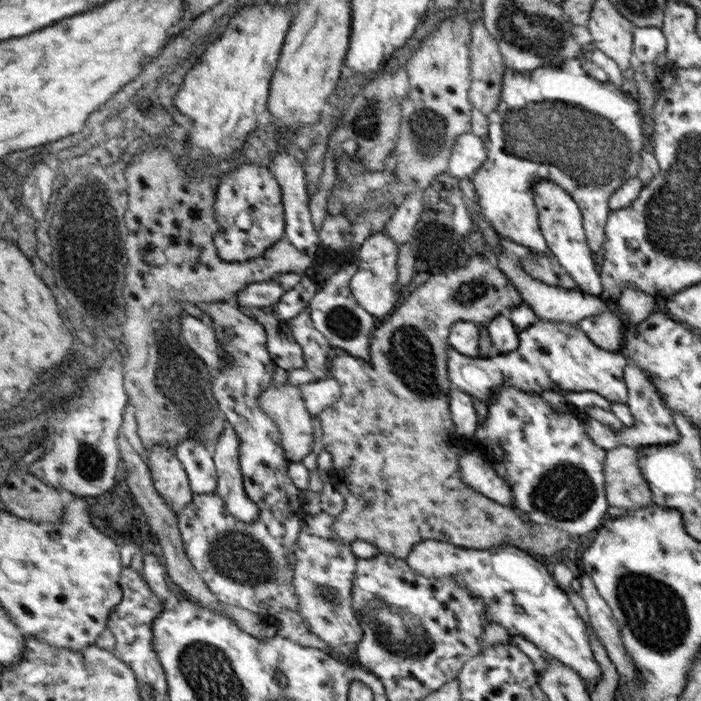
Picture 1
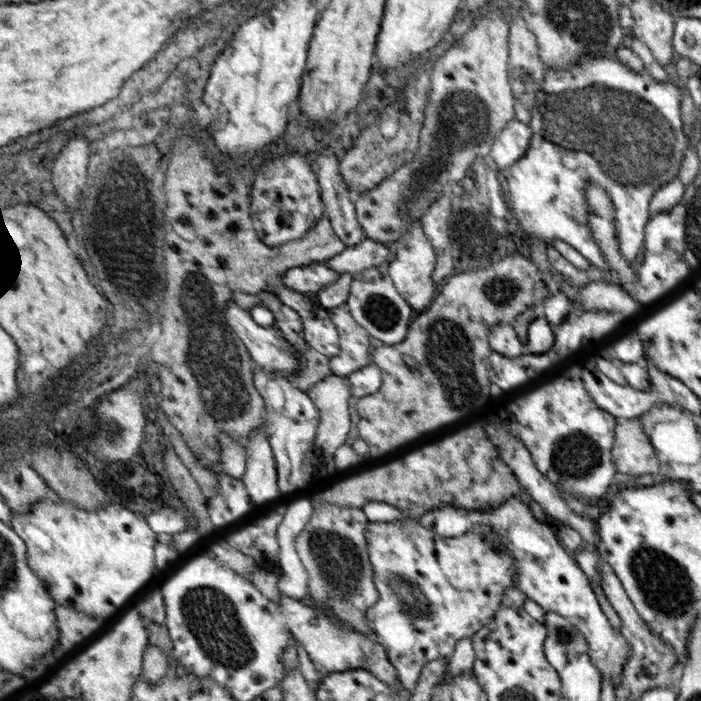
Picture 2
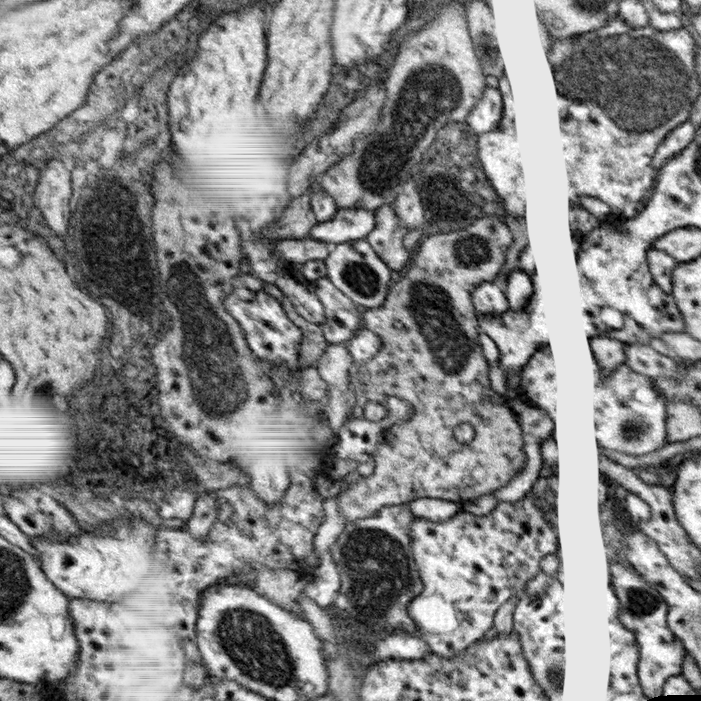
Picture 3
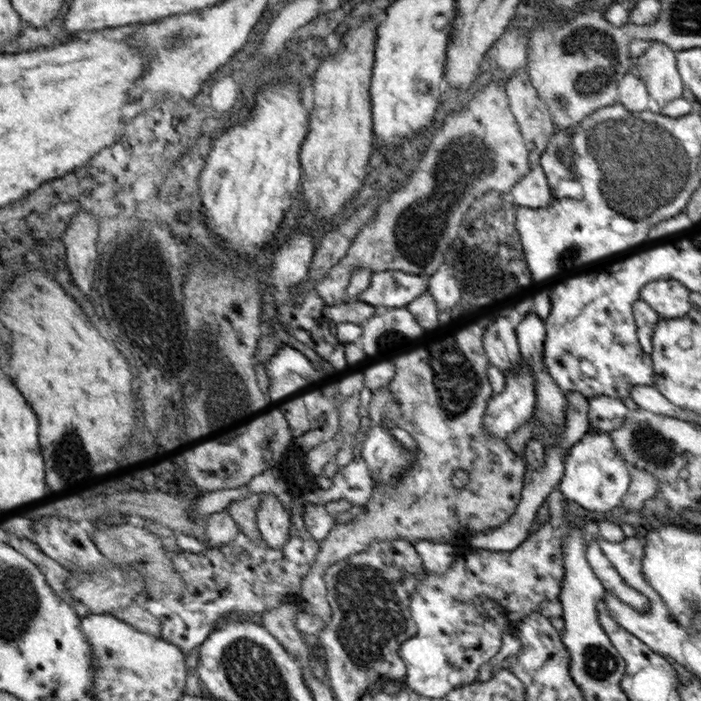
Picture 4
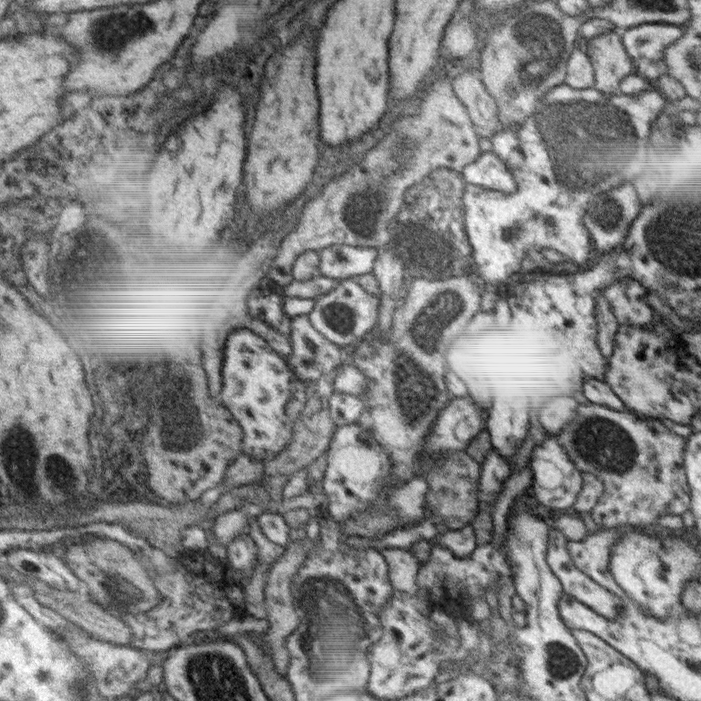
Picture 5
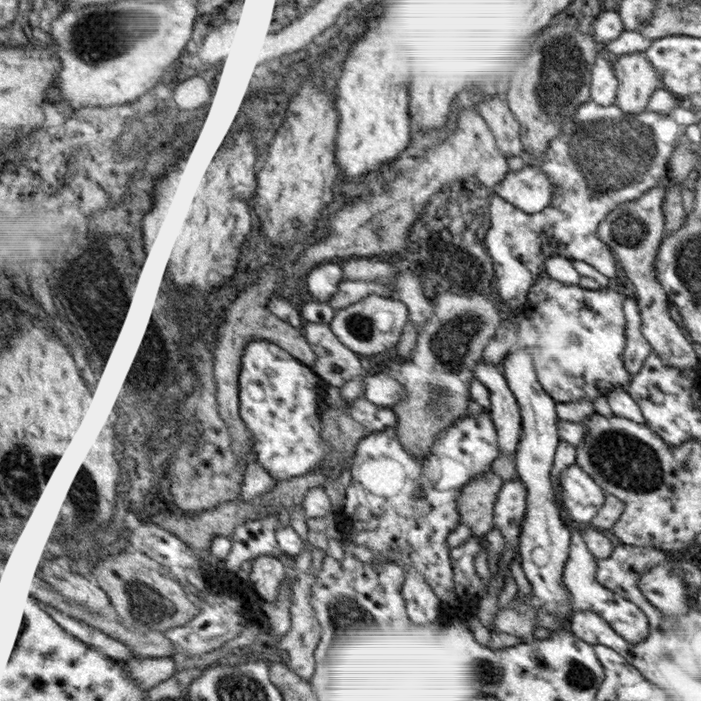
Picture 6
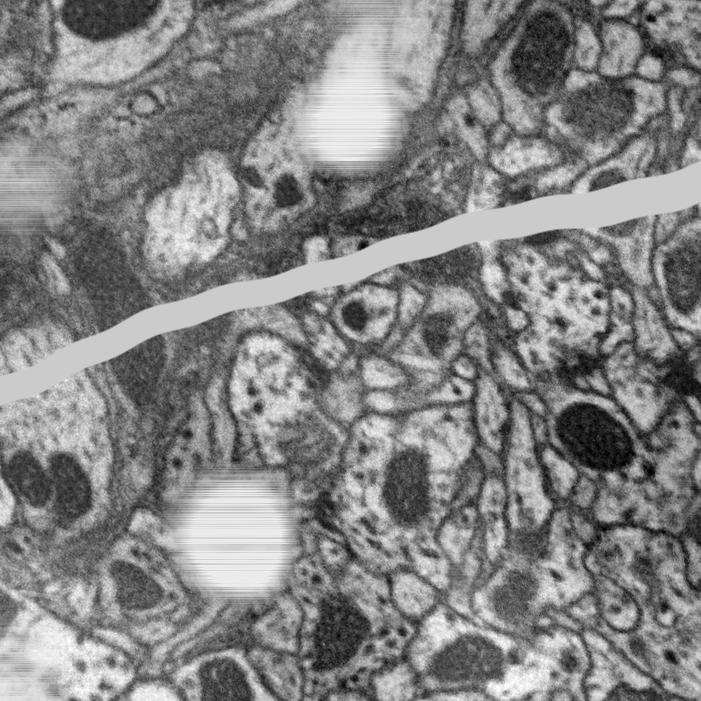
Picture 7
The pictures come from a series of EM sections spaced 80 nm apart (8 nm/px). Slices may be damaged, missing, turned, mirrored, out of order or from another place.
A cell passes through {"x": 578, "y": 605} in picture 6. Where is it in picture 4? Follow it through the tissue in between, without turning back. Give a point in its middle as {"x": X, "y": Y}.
{"x": 611, "y": 579}

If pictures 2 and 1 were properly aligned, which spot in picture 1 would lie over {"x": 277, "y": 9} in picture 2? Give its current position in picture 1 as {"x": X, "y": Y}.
{"x": 239, "y": 39}

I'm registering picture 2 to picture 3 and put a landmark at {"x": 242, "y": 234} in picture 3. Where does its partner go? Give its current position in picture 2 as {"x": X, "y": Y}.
{"x": 265, "y": 254}

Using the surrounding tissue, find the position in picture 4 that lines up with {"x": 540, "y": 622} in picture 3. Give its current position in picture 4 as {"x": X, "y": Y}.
{"x": 534, "y": 672}

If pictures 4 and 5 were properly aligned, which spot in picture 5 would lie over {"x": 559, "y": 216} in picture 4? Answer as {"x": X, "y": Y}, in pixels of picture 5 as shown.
{"x": 505, "y": 191}

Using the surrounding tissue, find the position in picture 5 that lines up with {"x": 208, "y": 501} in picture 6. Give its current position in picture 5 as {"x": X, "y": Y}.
{"x": 186, "y": 492}

